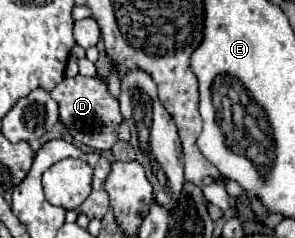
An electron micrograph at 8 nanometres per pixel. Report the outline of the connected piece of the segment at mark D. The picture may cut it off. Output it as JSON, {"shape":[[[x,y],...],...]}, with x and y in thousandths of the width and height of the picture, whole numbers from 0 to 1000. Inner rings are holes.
{"shape":[[[220,324],[180,382],[173,408],[200,433],[207,458],[207,508],[214,525],[241,550],[254,601],[281,626],[308,626],[308,634],[369,634],[390,592],[397,592],[397,542],[403,517],[417,508],[410,475],[403,475],[403,424],[390,408],[376,408],[376,391],[363,382],[363,357],[349,340],[336,340],[329,324]]]}

